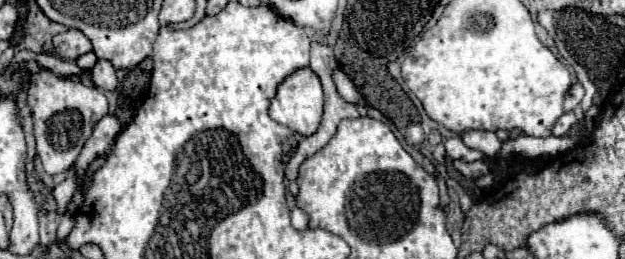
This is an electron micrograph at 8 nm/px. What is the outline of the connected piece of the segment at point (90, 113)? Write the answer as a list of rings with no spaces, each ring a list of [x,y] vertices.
[[[40,71],[38,75],[32,75],[28,83],[28,103],[34,113],[38,157],[46,173],[58,175],[74,165],[86,139],[92,135],[94,125],[108,113],[108,101],[96,87],[58,77],[52,71]]]

